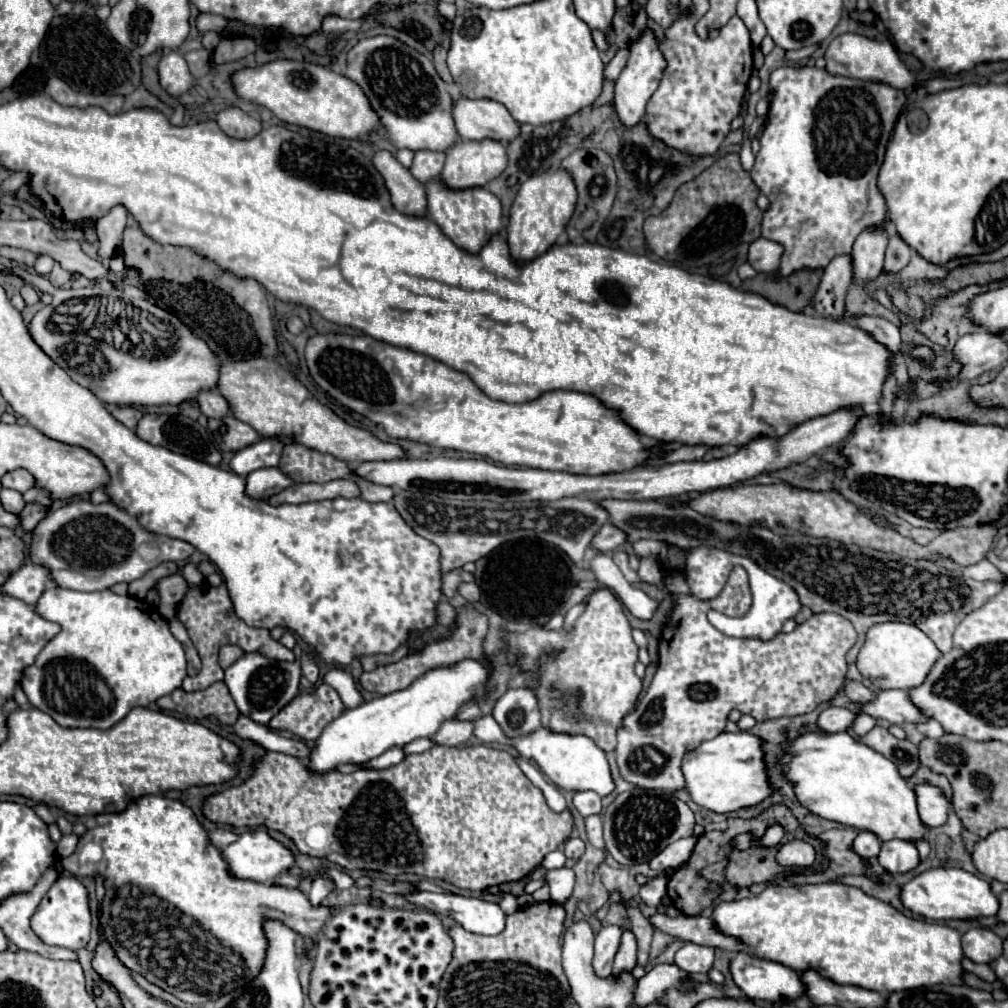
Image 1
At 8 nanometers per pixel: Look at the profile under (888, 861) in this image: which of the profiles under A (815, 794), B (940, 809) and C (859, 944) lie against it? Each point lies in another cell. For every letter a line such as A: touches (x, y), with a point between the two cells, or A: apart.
A: touches (898, 838)
B: apart
C: apart

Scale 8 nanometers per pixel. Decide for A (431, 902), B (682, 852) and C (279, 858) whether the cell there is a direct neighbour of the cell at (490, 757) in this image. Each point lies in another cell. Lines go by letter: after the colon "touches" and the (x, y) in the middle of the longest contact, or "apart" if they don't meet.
A: touches (467, 892)
B: apart
C: touches (254, 828)

